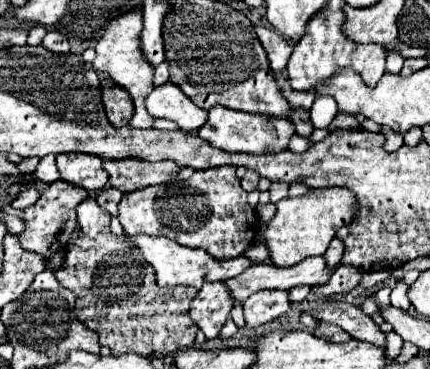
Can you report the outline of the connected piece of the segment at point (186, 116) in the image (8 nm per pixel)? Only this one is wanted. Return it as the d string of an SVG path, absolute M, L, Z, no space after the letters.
M172 83L154 87L154 91L146 99L146 109L152 117L174 121L178 125L178 129L182 129L186 133L198 131L204 125L204 121L208 121L208 111L196 107Z

